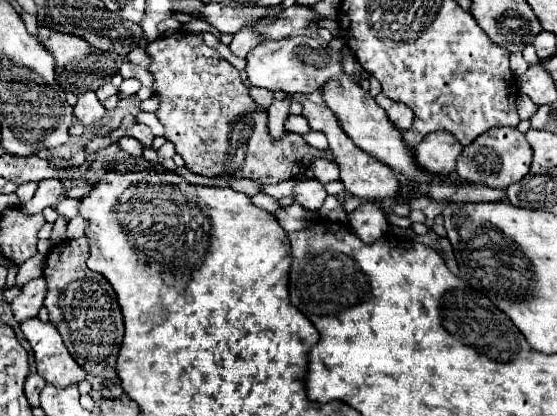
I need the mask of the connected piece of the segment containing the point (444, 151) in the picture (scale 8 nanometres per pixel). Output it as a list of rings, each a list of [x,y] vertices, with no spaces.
[[[432,131],[414,147],[414,155],[420,167],[430,173],[448,175],[456,167],[456,159],[462,153],[462,143],[454,141],[450,131]]]

